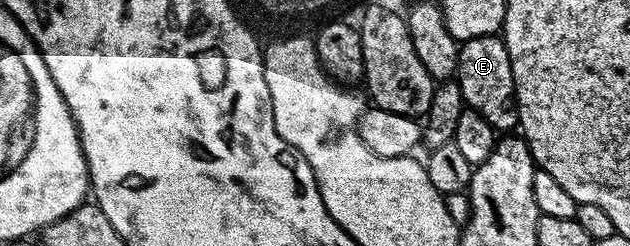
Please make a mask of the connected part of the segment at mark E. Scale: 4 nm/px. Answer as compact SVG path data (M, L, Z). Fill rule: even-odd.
M477 36L459 48L457 81L466 109L475 110L497 132L511 132L519 125L519 108L515 104L515 81L507 45L502 37Z

